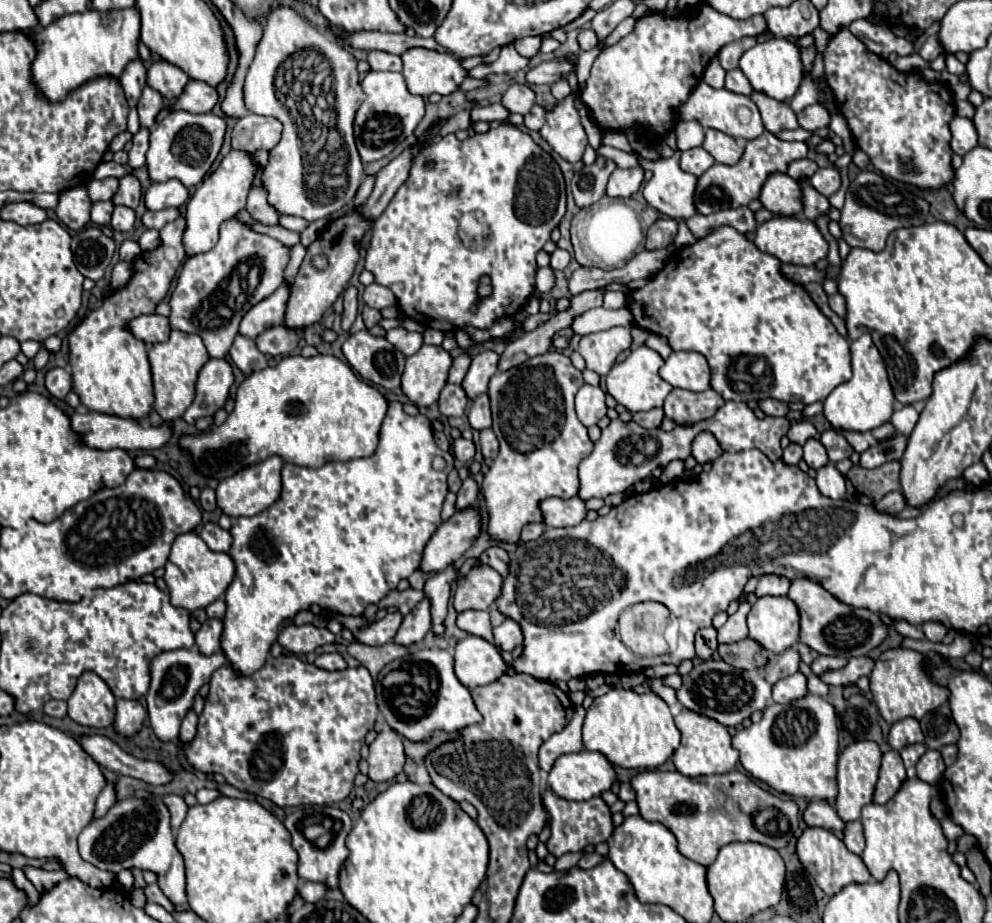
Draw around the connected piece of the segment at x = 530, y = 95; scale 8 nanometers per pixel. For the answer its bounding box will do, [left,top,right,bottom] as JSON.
[503,85,535,115]

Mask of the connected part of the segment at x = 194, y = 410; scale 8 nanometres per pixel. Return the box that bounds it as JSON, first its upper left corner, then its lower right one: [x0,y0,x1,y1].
[183,359,233,425]

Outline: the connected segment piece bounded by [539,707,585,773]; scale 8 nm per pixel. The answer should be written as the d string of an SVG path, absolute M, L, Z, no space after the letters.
M579 707L575 709L575 715L571 719L571 723L561 731L551 735L539 749L539 767L549 773L551 765L555 763L555 757L563 755L563 753L579 753L583 749L583 741L581 741L581 727L583 727L583 719L585 719L585 709Z

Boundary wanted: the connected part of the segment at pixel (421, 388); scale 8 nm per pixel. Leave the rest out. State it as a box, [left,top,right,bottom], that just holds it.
[401,345,453,407]

